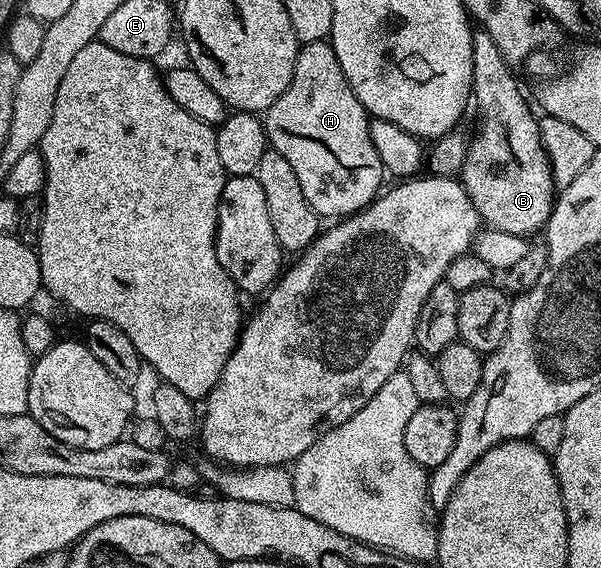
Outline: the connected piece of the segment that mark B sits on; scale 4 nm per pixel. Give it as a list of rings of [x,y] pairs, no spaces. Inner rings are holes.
[[[484,30],[473,33],[470,41],[470,62],[472,65],[472,96],[478,99],[478,108],[482,111],[482,125],[478,128],[478,141],[473,141],[466,163],[460,171],[462,185],[472,198],[478,215],[491,229],[506,231],[508,234],[525,238],[533,232],[541,233],[545,229],[550,211],[554,208],[554,181],[550,174],[550,164],[540,142],[540,130],[536,116],[530,113],[518,84],[514,81],[511,65],[502,59],[496,42]]]

